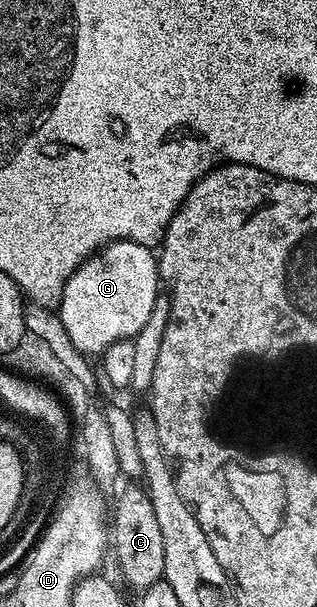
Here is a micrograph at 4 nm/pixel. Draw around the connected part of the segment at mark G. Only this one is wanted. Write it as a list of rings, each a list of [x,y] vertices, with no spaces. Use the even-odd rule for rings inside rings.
[[[113,241],[88,257],[67,279],[59,314],[71,343],[86,355],[100,355],[111,343],[127,341],[137,333],[159,304],[159,261],[154,250],[134,241]]]

